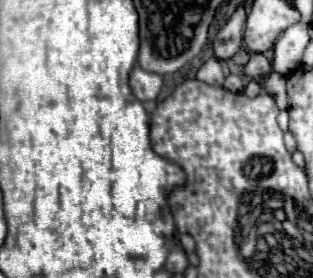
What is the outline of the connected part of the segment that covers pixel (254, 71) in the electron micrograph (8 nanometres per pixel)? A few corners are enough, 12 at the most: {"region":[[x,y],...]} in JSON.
{"region":[[251,54],[245,74],[263,78],[273,70],[265,54]]}

